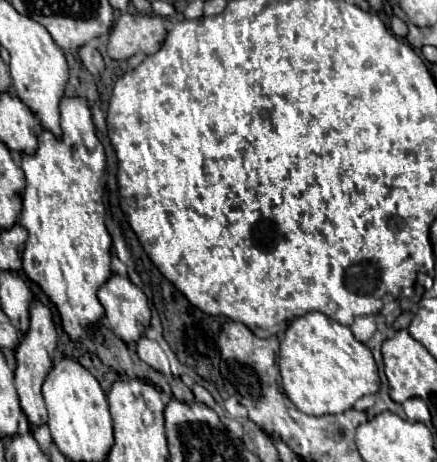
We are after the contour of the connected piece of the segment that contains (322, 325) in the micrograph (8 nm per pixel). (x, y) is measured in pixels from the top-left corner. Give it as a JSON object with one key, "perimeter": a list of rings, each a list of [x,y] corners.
{"perimeter":[[[308,312],[296,318],[280,342],[280,376],[292,404],[310,416],[342,414],[366,394],[376,394],[380,388],[378,368],[366,344],[352,336],[348,326],[338,324],[320,312]]]}

